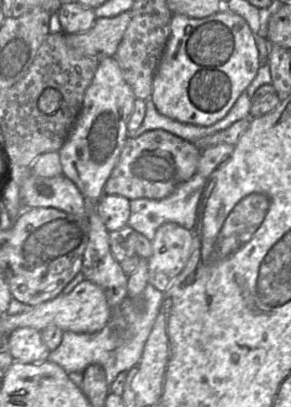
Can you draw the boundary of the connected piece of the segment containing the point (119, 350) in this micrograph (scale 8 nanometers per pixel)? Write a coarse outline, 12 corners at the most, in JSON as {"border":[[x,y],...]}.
{"border":[[148,283],[143,310],[117,335],[64,331],[48,360],[67,373],[98,364],[107,384],[137,367],[163,293]]}

